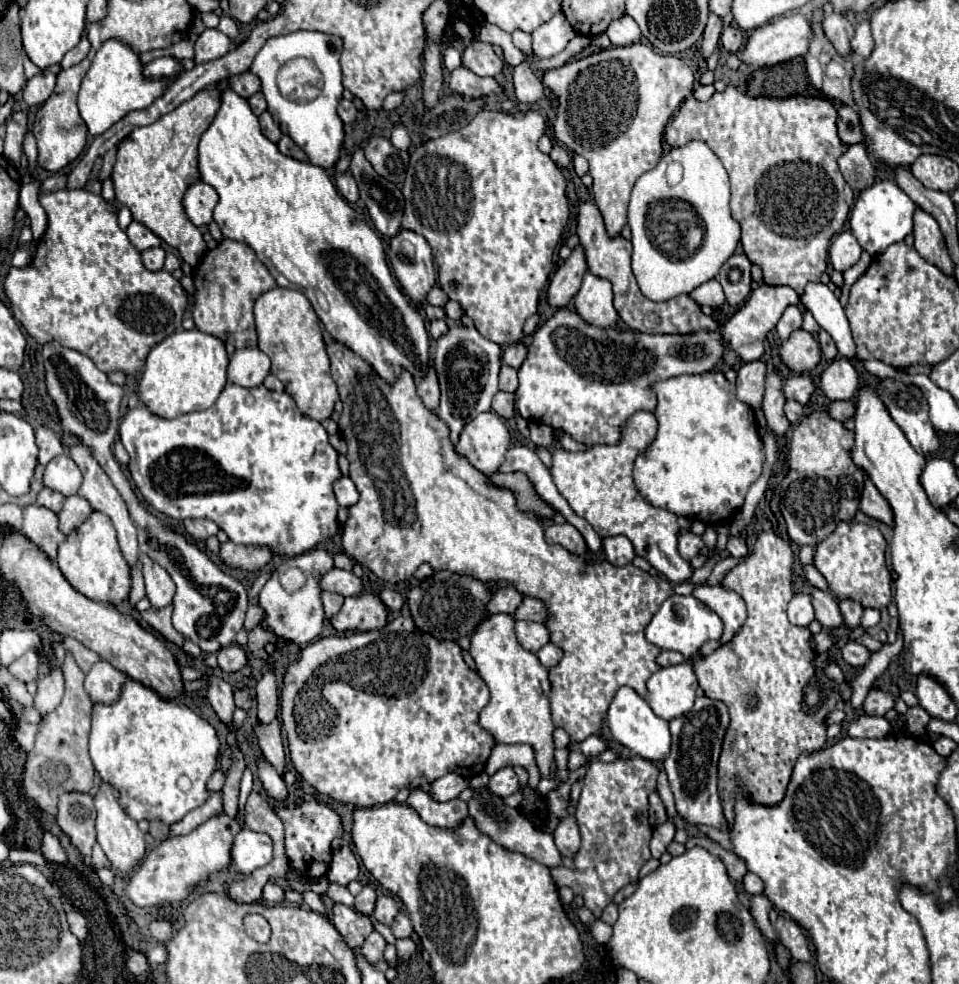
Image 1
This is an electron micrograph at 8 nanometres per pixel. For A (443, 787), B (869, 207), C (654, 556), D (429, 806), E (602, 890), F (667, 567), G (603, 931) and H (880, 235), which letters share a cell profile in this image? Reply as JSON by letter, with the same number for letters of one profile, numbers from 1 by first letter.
{"A":1,"B":2,"C":3,"D":4,"E":5,"F":3,"G":6,"H":2}

